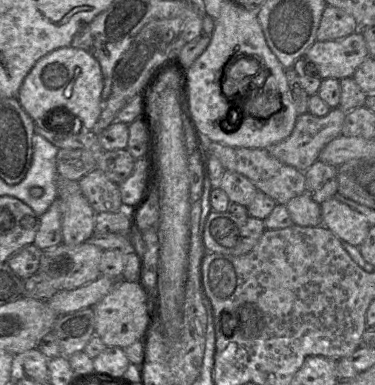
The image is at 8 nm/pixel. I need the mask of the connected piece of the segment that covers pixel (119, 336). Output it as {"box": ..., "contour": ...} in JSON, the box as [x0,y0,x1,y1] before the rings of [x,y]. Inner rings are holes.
{"box":[93,279,149,348],"contour":[[[119,279],[112,290],[93,307],[95,335],[106,347],[125,348],[139,341],[149,322],[147,295],[138,281]]]}

